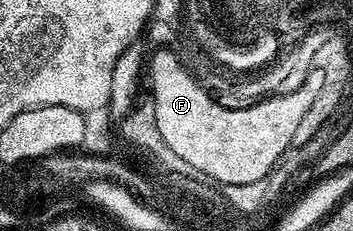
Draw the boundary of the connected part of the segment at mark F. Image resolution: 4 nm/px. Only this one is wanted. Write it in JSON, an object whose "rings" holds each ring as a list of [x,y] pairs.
{"rings":[[[168,48],[152,55],[150,99],[158,116],[158,132],[168,138],[183,164],[208,170],[215,178],[229,178],[231,185],[250,184],[263,177],[292,144],[292,137],[322,89],[323,72],[312,69],[302,86],[286,95],[264,97],[240,110],[220,107],[192,77],[179,57]]]}

